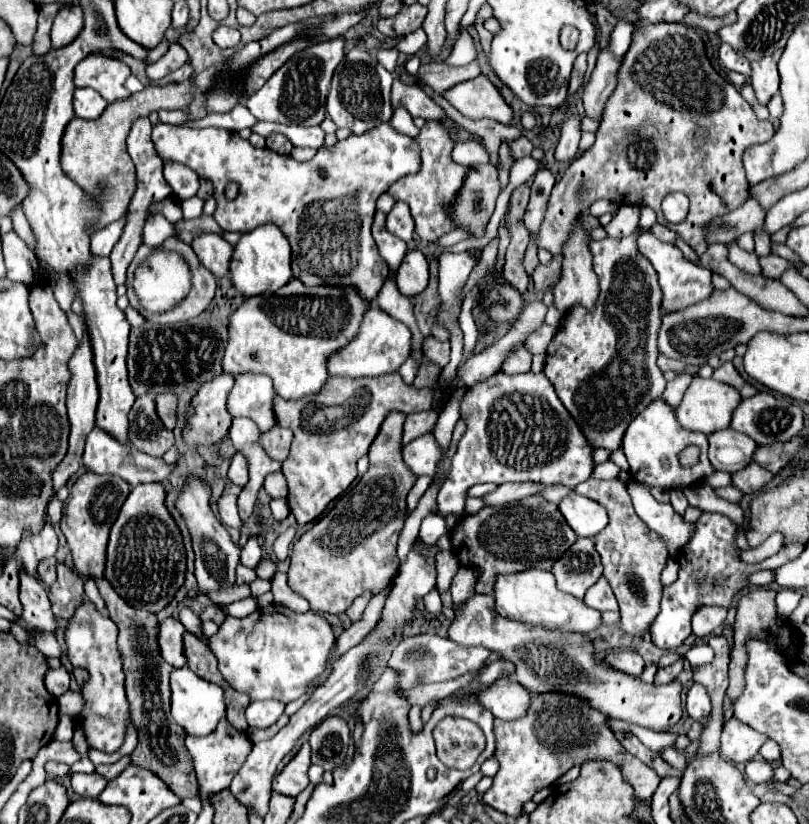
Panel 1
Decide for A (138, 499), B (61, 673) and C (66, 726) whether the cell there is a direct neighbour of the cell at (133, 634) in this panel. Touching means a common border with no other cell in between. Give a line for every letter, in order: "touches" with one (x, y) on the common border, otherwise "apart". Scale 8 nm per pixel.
A: touches (126, 600)
B: apart
C: apart

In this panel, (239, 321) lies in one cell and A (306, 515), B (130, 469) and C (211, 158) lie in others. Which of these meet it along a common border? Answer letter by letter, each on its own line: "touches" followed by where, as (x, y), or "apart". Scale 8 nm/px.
A: touches (305, 395)
B: apart
C: touches (332, 286)

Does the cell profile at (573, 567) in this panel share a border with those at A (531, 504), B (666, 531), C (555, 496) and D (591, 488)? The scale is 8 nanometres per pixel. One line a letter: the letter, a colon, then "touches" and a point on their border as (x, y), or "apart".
A: touches (563, 553)
B: apart
C: apart
D: touches (598, 555)

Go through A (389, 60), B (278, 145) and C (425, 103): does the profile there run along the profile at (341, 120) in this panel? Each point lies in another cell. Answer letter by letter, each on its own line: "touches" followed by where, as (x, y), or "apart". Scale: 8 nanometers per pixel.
A: touches (382, 65)
B: apart
C: touches (390, 93)

